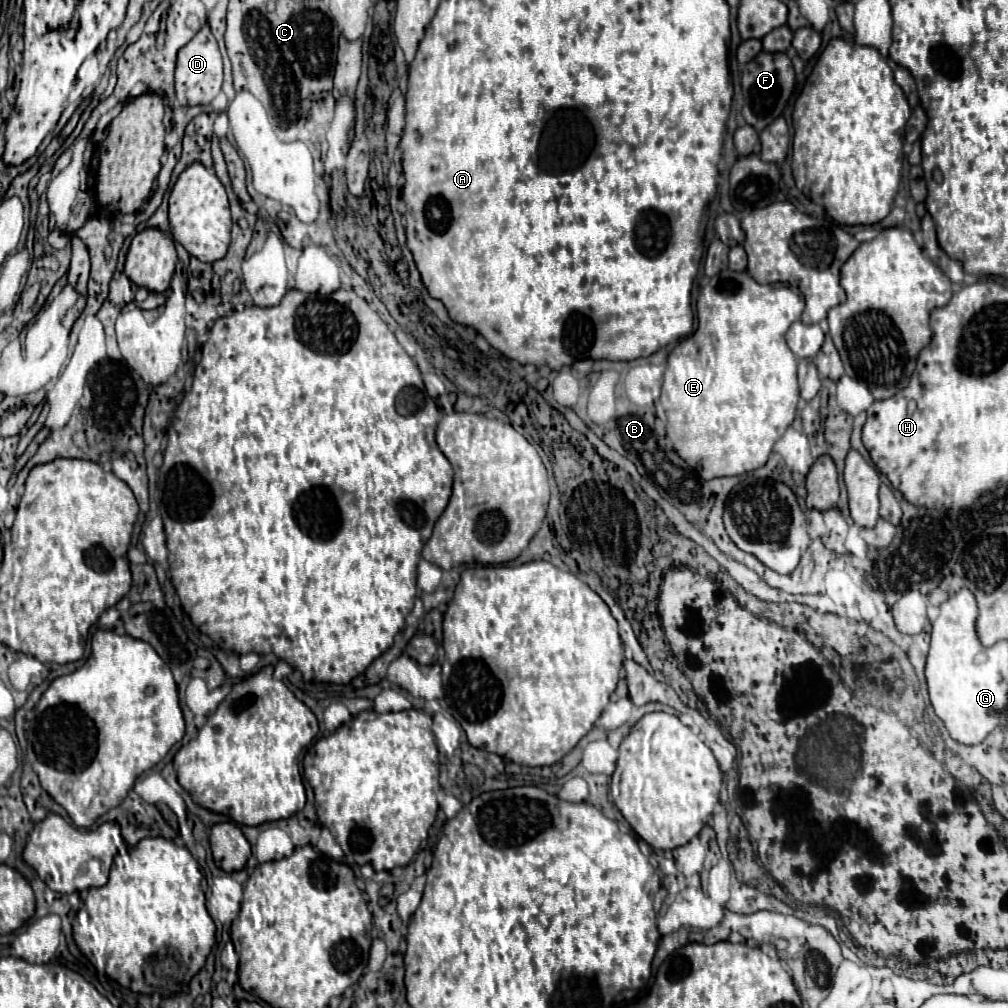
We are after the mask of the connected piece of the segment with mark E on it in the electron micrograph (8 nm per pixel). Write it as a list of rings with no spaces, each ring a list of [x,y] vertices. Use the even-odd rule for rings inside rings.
[[[723,270],[701,290],[696,302],[699,328],[667,358],[661,404],[675,434],[677,454],[705,480],[737,476],[761,468],[773,444],[791,426],[799,402],[797,358],[785,342],[789,326],[801,318],[805,298],[789,284],[757,284],[747,272]]]

